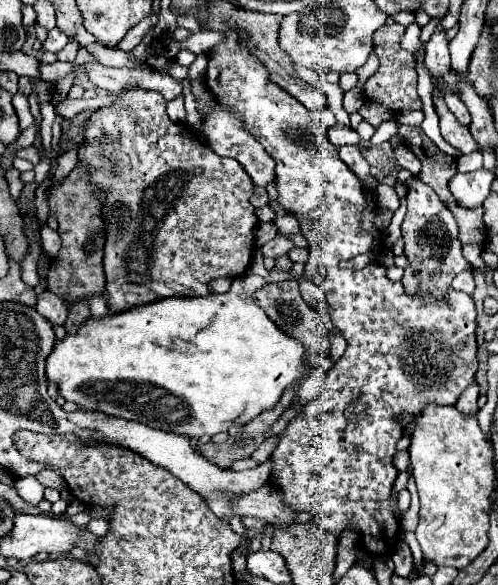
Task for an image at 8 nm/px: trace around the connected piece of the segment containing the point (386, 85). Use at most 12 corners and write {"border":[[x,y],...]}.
{"border":[[405,25],[373,35],[381,67],[367,99],[393,113],[423,109],[415,57],[399,45]]}

